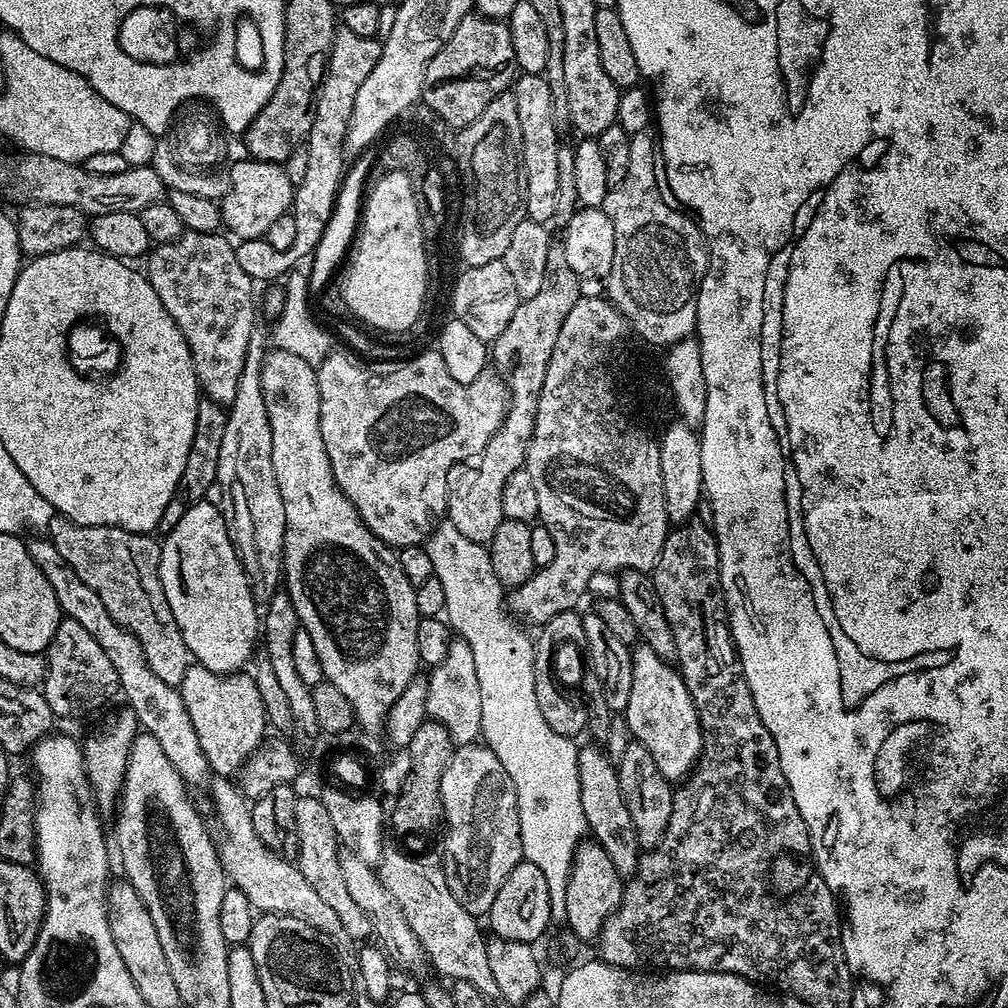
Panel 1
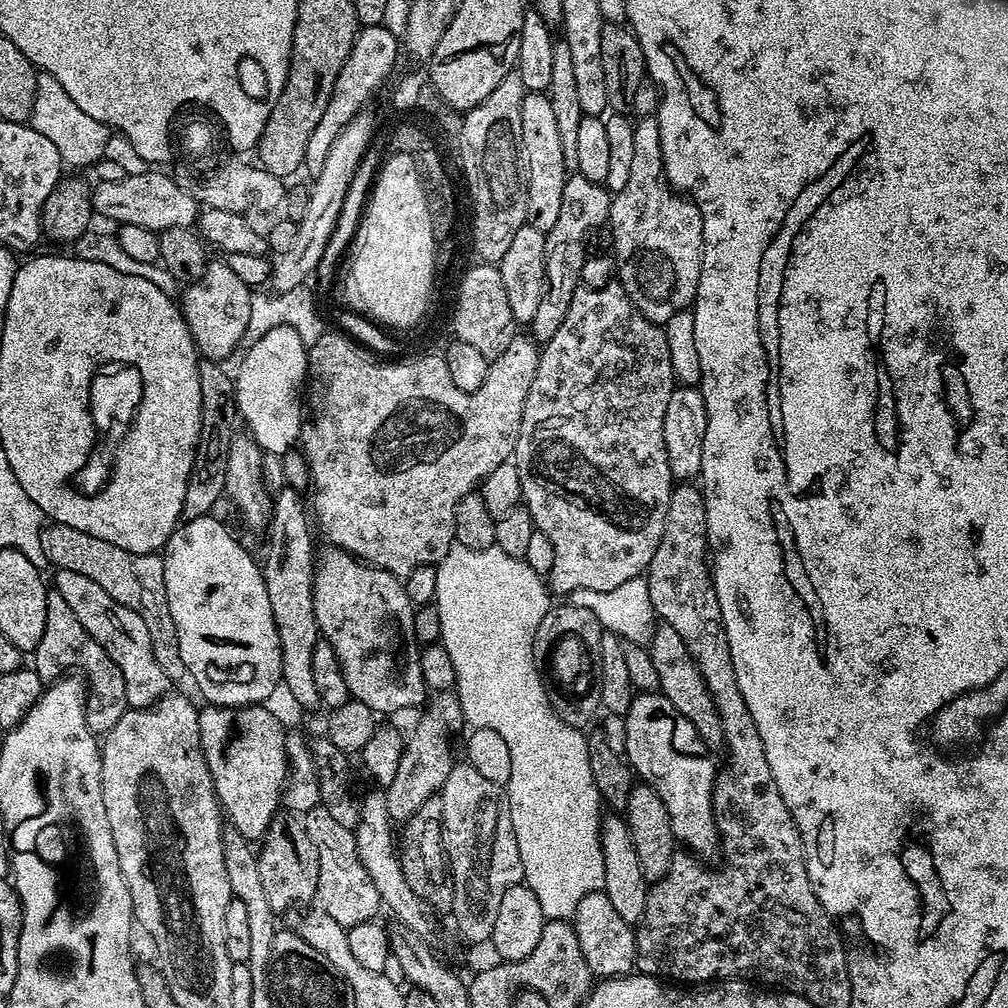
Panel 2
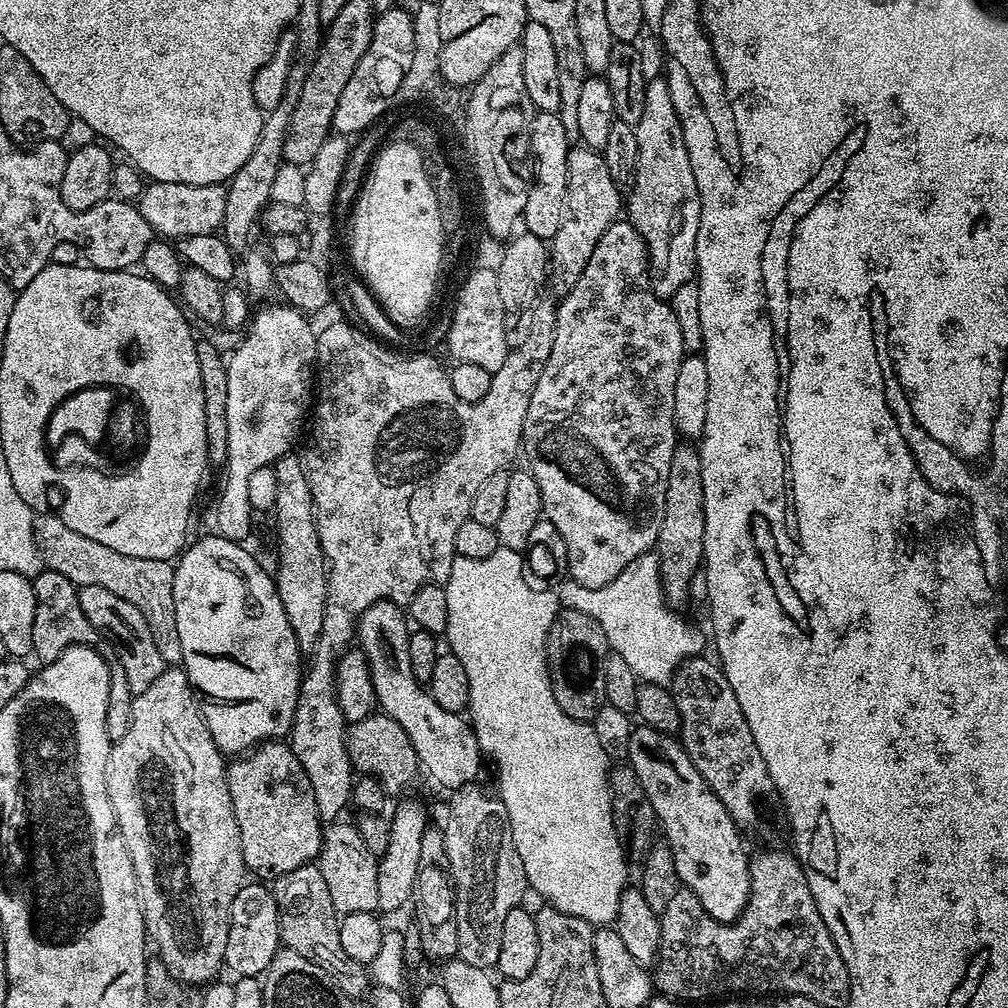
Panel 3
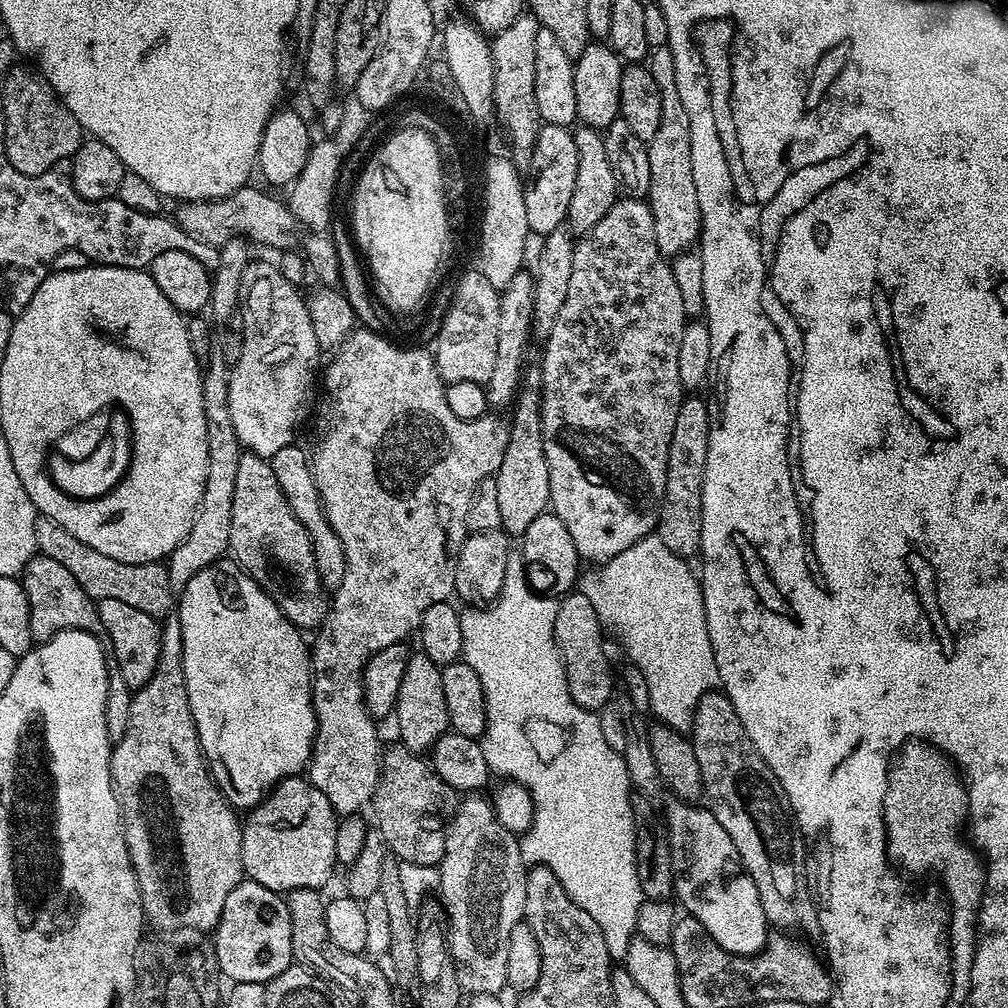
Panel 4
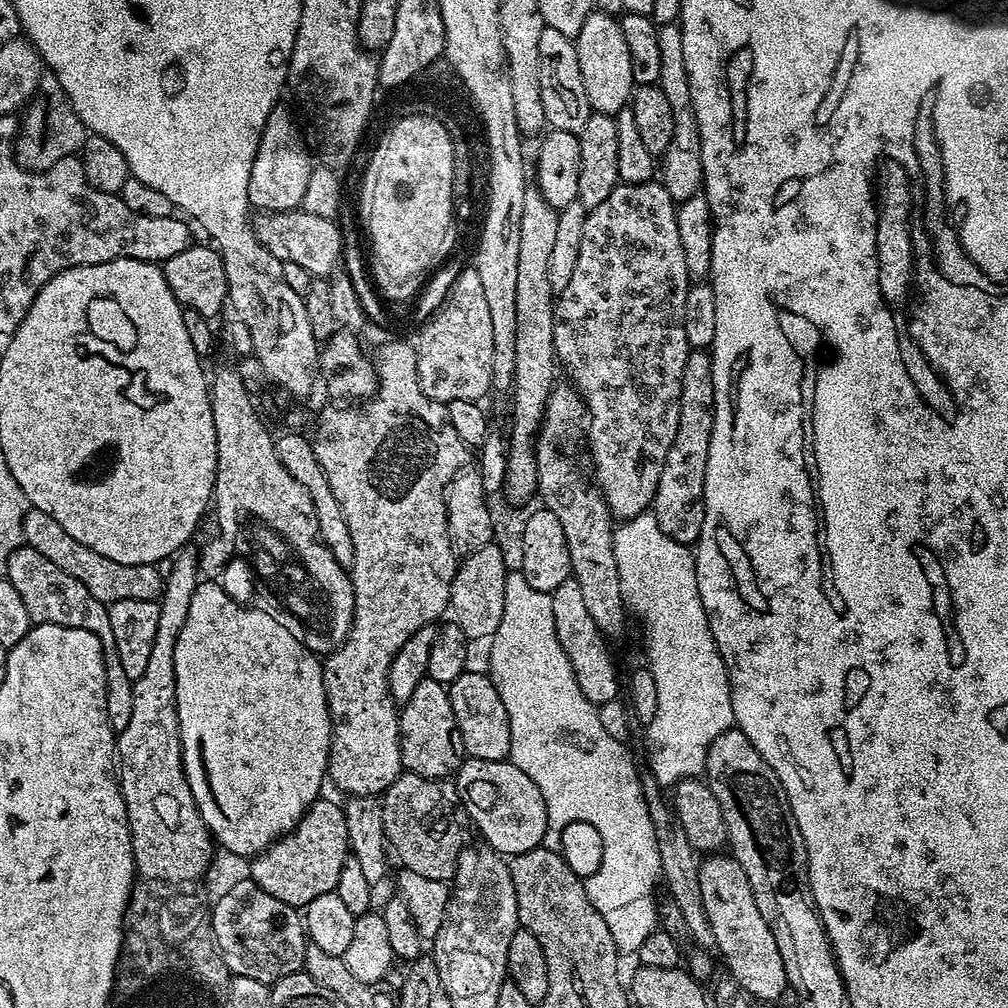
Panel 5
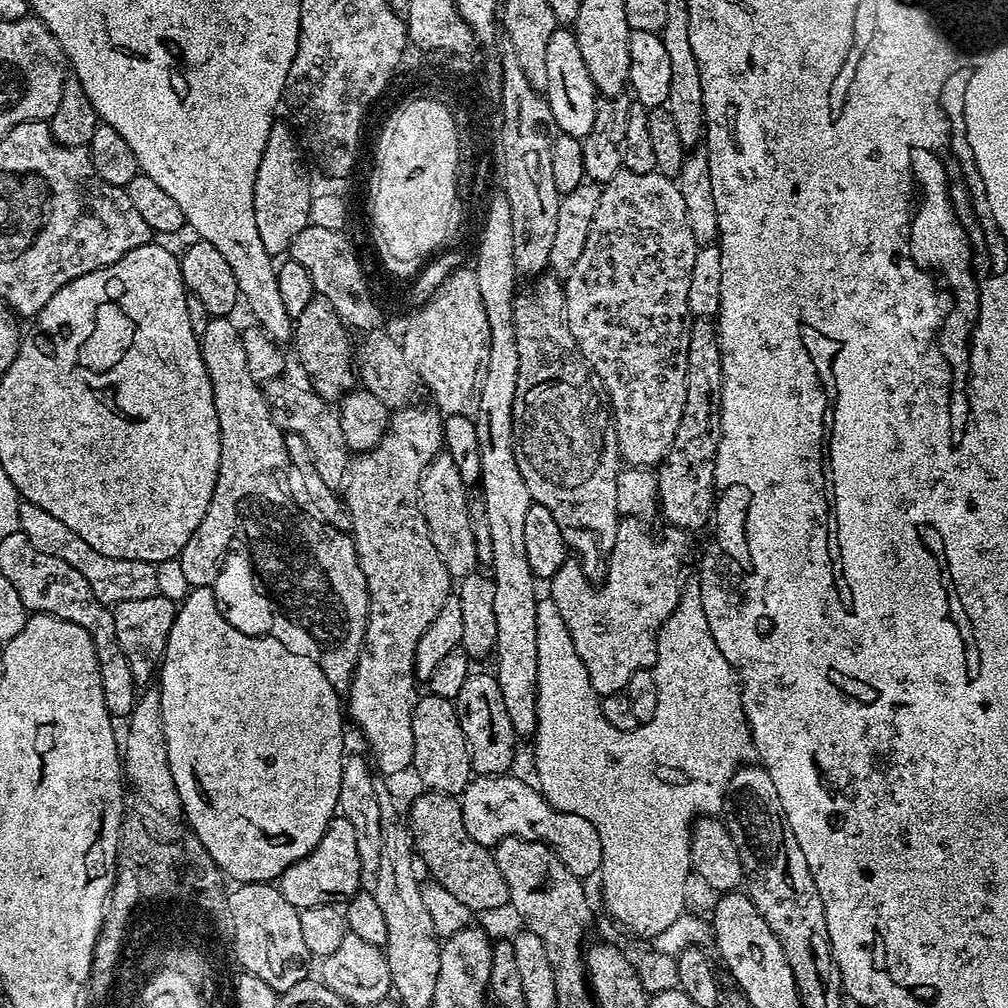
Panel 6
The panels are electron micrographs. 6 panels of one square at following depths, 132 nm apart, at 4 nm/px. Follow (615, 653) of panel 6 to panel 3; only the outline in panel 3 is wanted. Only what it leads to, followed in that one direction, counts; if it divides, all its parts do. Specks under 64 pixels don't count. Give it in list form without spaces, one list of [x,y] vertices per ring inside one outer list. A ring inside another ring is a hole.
[[[568,606],[555,613],[552,625],[548,627],[548,673],[552,676],[552,689],[554,690],[554,702],[562,706],[565,714],[570,718],[592,722],[598,709],[598,692],[588,688],[588,684],[576,673],[572,665],[572,655],[576,652],[576,644],[601,644],[607,645],[606,634],[602,634],[602,626],[590,618],[590,614],[582,614],[575,606]]]

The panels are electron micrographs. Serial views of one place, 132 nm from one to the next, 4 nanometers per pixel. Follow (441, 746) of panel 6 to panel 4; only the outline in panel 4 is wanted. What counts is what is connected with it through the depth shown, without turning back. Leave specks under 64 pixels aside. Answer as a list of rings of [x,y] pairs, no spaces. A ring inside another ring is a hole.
[[[413,651],[408,657],[406,674],[402,674],[402,686],[398,686],[398,702],[394,713],[396,728],[400,731],[398,740],[417,754],[427,753],[450,728],[440,669],[441,665],[430,662],[424,652]]]

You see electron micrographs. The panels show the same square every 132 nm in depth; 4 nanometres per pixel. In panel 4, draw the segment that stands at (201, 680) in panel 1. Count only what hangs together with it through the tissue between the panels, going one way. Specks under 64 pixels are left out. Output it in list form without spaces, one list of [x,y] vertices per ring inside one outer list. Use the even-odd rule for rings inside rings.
[[[303,775],[288,776],[281,780],[261,804],[247,813],[242,827],[242,866],[249,880],[258,882],[270,890],[287,894],[303,888],[323,889],[323,884],[332,876],[332,868],[337,867],[334,854],[334,834],[338,823],[338,814],[330,806],[326,794],[318,790]]]

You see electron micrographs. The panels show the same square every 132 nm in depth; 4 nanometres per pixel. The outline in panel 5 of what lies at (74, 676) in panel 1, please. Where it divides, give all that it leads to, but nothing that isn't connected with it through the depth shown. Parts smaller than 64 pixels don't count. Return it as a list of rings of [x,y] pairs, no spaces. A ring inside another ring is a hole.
[[[27,546],[18,547],[14,554],[10,554],[6,578],[12,583],[14,590],[18,590],[22,603],[26,606],[26,614],[30,614],[33,625],[53,624],[81,628],[90,630],[90,634],[98,638],[104,651],[108,724],[113,733],[118,734],[126,730],[126,726],[130,726],[130,713],[134,711],[133,680],[126,678],[126,670],[122,670],[122,658],[118,658],[118,646],[114,646],[114,630],[110,630],[108,605],[94,598],[94,594],[90,594],[90,590],[86,590],[86,586],[82,586],[78,578],[66,574],[66,570],[54,566],[54,562],[50,562],[43,554],[38,554],[38,550]]]

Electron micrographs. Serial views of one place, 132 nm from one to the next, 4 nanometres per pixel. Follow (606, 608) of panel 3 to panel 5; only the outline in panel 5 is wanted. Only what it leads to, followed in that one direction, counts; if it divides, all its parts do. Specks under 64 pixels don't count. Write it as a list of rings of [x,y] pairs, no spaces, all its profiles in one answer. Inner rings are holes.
[[[651,510],[638,514],[629,520],[617,523],[612,534],[612,541],[614,542],[614,562],[618,562],[618,578],[622,586],[624,602],[630,609],[631,615],[633,612],[644,623],[644,648],[648,651],[646,667],[654,674],[654,682],[658,686],[658,714],[654,714],[654,722],[646,725],[646,732],[648,732],[648,756],[652,759],[653,768],[651,768],[651,771],[661,785],[667,786],[668,784],[668,786],[672,786],[678,780],[699,777],[704,770],[704,763],[706,762],[706,754],[708,753],[710,742],[714,742],[714,738],[718,738],[718,734],[722,734],[727,728],[733,727],[734,706],[732,705],[732,691],[730,690],[728,671],[718,654],[718,646],[714,642],[714,634],[710,634],[706,610],[702,606],[702,598],[698,594],[696,557],[693,549],[682,542],[674,542],[674,538],[662,534],[662,530],[658,526],[658,518]]]

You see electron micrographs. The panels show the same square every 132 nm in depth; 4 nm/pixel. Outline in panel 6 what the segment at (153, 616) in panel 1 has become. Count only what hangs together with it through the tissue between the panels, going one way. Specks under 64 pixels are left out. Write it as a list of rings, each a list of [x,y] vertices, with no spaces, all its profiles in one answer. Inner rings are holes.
[[[21,503],[18,510],[20,519],[20,531],[34,542],[37,550],[42,550],[42,554],[54,554],[54,558],[62,558],[62,562],[67,562],[90,582],[90,590],[94,590],[94,595],[98,597],[98,602],[109,606],[115,606],[118,602],[135,602],[138,598],[150,598],[158,593],[158,574],[156,565],[141,560],[123,560],[122,558],[106,558],[106,554],[98,554],[94,546],[89,546],[84,539],[78,538],[74,530],[69,530],[58,518],[51,514],[46,514],[42,506]]]

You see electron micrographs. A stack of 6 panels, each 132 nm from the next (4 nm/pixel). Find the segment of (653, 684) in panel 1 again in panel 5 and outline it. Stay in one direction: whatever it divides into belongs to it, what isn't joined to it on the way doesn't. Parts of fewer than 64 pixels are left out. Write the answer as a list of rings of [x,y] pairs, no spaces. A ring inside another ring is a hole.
[[[712,854],[700,860],[698,886],[702,886],[702,906],[706,910],[706,918],[710,922],[710,930],[714,930],[716,939],[715,951],[721,952],[728,959],[728,968],[738,981],[739,987],[749,997],[757,996],[760,1000],[776,1000],[789,987],[788,975],[782,962],[782,954],[778,954],[778,942],[774,942],[774,934],[770,934],[770,926],[766,926],[766,918],[758,914],[758,902],[754,902],[754,894],[750,890],[750,882],[738,866],[731,854]]]

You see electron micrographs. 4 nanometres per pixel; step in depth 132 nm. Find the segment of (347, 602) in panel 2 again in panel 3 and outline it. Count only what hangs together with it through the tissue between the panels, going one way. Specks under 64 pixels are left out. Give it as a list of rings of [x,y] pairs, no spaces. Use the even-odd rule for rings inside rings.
[[[381,602],[367,608],[358,621],[358,647],[366,654],[366,662],[370,666],[370,676],[374,682],[374,694],[379,711],[383,715],[394,718],[402,730],[410,738],[416,751],[417,761],[428,771],[428,776],[436,784],[441,784],[447,790],[455,790],[473,783],[472,780],[480,772],[482,753],[478,746],[478,738],[474,734],[471,723],[461,713],[442,710],[438,702],[428,693],[427,687],[414,678],[414,670],[410,670],[410,646],[408,638],[410,624],[402,611],[401,605],[391,602]]]

